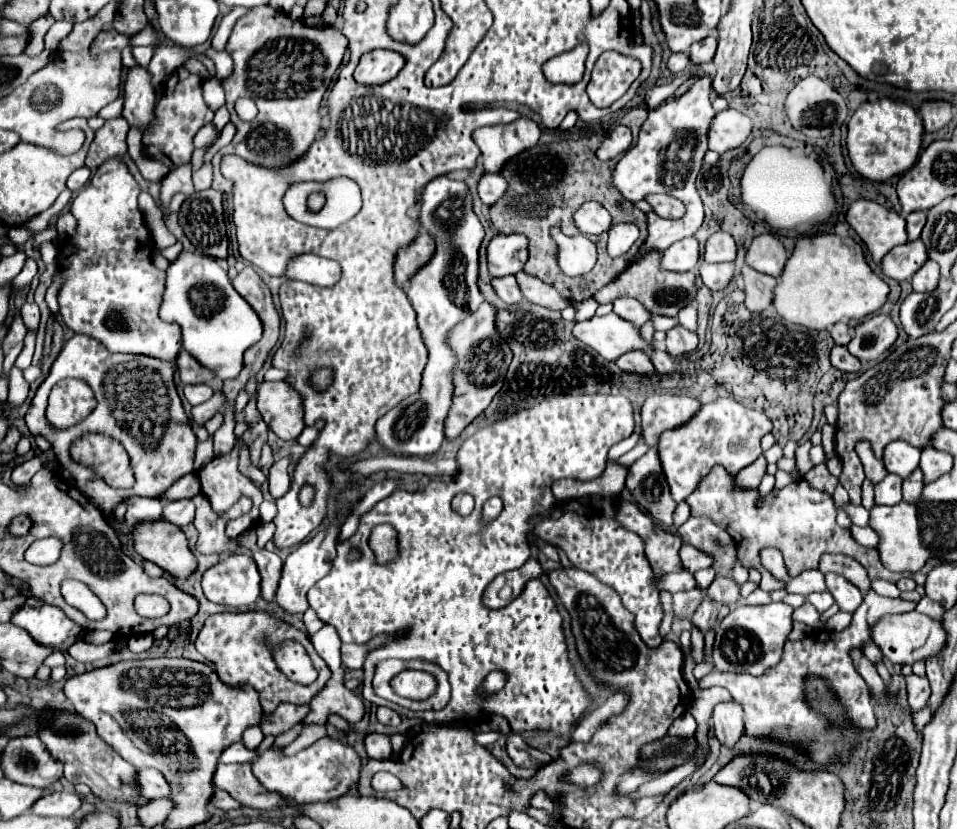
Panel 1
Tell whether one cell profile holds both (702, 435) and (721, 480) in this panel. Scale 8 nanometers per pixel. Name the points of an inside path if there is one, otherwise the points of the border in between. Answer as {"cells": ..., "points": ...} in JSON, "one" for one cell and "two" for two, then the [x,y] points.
{"cells":"two","points":[[685,502],[686,497],[692,494],[692,491],[696,489],[701,480],[709,474],[715,465],[722,465],[733,476]]}

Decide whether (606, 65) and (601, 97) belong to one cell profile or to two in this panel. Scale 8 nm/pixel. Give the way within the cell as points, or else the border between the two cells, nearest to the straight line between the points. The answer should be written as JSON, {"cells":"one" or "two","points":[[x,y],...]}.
{"cells":"one","points":[[614,74]]}

